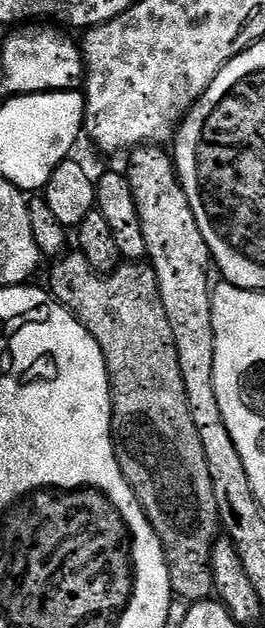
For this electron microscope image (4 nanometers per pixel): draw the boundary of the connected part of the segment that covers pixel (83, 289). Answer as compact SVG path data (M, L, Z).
M77 250L63 255L55 264L58 265L51 270L50 284L48 283L50 295L58 303L63 304L83 324L92 338L96 338L96 342L104 354L106 373L110 379L110 403L114 405L114 414L110 417L114 453L120 462L120 470L124 474L128 486L132 486L140 506L146 511L146 517L152 530L156 530L156 534L160 538L162 549L166 555L166 565L170 571L170 591L182 602L205 600L214 590L214 579L210 573L210 555L215 540L220 536L216 494L212 494L212 478L208 478L208 458L204 458L204 446L200 442L200 434L196 434L196 426L192 422L192 410L188 410L188 394L184 394L184 378L180 378L180 358L176 358L176 338L172 338L172 325L168 323L168 314L164 310L164 302L160 298L160 286L154 269L146 262L126 262L115 272L103 274L95 272L94 267L88 262L88 258L84 258L82 253Z

